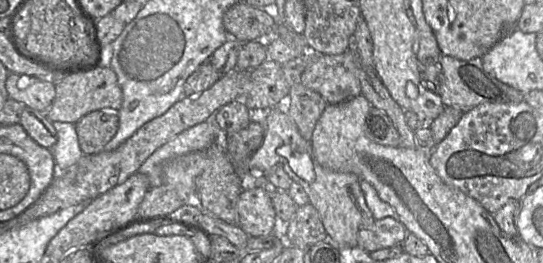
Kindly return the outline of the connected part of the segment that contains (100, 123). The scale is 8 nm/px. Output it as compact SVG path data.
M112 109L92 111L76 122L75 127L83 154L99 153L119 128L118 111Z

